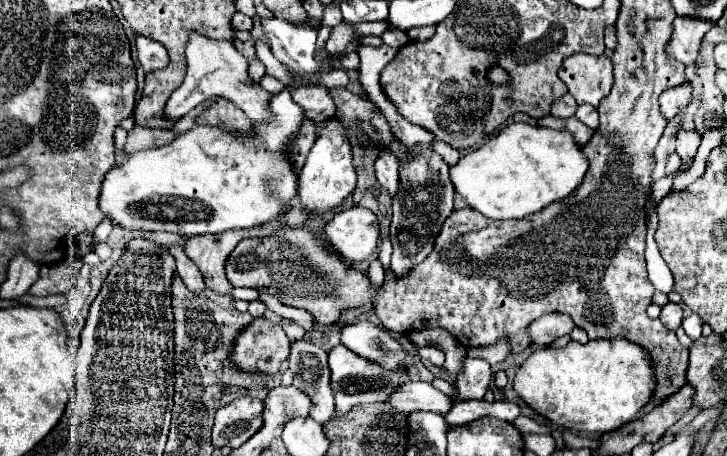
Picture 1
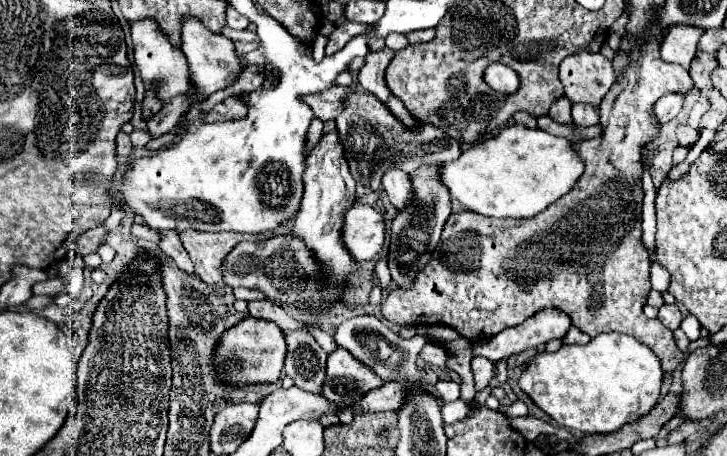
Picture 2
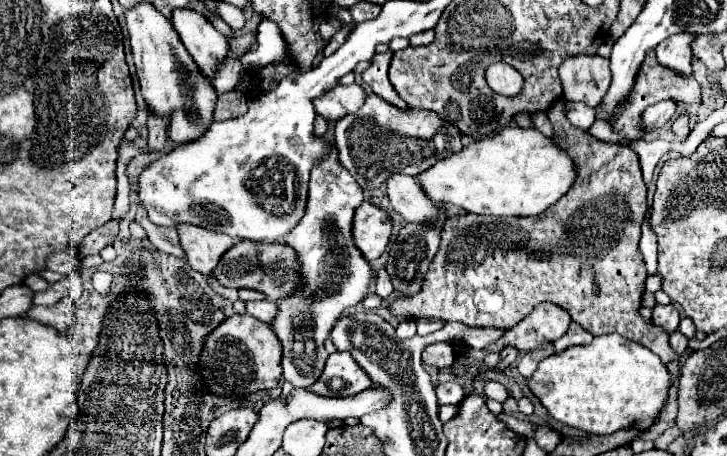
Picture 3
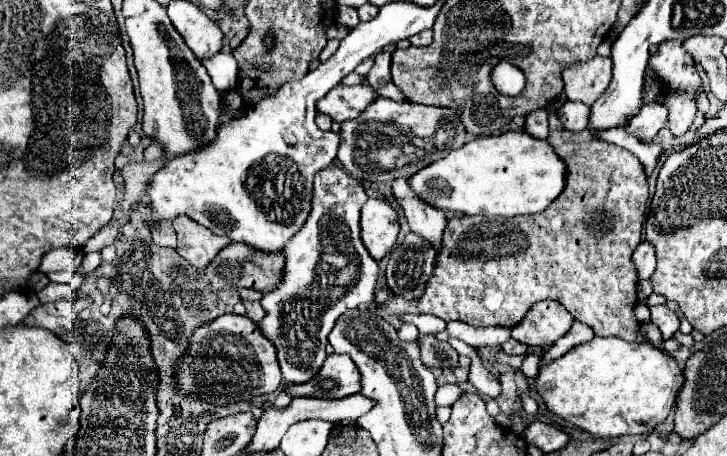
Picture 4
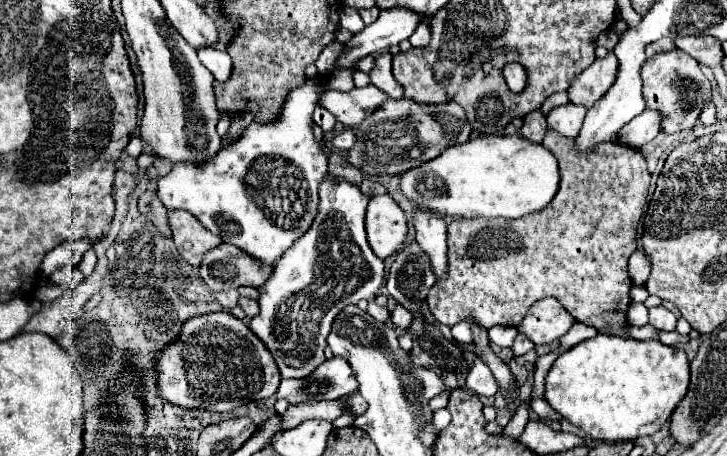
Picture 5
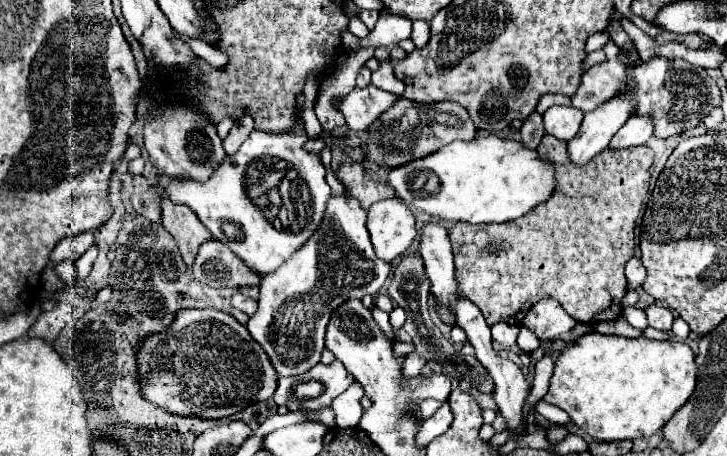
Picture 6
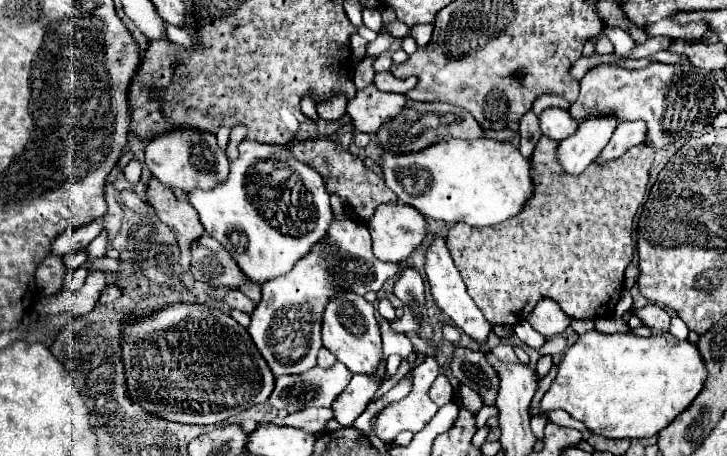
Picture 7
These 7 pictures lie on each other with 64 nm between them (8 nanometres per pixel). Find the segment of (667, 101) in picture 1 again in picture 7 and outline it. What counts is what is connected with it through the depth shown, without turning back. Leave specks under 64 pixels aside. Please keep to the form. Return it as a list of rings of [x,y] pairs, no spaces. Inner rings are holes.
[[[620,122],[616,126],[610,142],[604,146],[600,156],[594,160],[594,164],[606,164],[608,160],[622,156],[628,148],[642,144],[644,140],[646,140],[644,122]]]

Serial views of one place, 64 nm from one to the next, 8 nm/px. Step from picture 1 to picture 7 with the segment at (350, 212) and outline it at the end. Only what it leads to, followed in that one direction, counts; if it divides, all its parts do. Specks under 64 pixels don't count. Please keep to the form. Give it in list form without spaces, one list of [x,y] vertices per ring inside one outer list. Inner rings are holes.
[[[384,204],[376,210],[372,220],[368,222],[374,254],[378,256],[378,260],[386,260],[386,262],[402,262],[412,252],[416,252],[416,248],[422,246],[422,242],[428,236],[426,228],[428,228],[428,224],[426,224],[424,216],[416,208],[404,206],[404,204]]]

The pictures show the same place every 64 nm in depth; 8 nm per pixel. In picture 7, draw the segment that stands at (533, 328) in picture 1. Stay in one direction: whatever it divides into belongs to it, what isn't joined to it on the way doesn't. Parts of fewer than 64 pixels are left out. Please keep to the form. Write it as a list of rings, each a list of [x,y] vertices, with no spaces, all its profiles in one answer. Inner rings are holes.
[[[542,298],[530,312],[528,322],[532,324],[534,330],[538,330],[542,336],[550,340],[552,336],[562,334],[568,328],[570,318],[558,308],[556,302],[552,302],[550,298]]]

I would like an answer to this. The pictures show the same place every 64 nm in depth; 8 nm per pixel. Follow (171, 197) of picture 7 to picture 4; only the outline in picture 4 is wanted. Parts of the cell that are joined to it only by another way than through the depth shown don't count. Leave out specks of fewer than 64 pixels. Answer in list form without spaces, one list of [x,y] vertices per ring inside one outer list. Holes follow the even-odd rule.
[[[184,214],[176,216],[172,224],[178,236],[176,250],[184,260],[188,260],[192,266],[200,270],[206,268],[206,264],[216,256],[216,252],[220,252],[226,244],[230,244],[228,238],[208,232],[204,226],[196,224],[192,218]]]

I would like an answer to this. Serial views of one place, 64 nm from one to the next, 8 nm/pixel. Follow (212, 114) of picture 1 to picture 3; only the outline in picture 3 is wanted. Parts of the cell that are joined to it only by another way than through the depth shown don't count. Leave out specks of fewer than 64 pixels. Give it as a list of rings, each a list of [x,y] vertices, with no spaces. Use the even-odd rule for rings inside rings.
[[[228,92],[222,94],[216,102],[214,116],[216,120],[226,120],[226,118],[238,118],[246,112],[246,96],[242,92]]]

